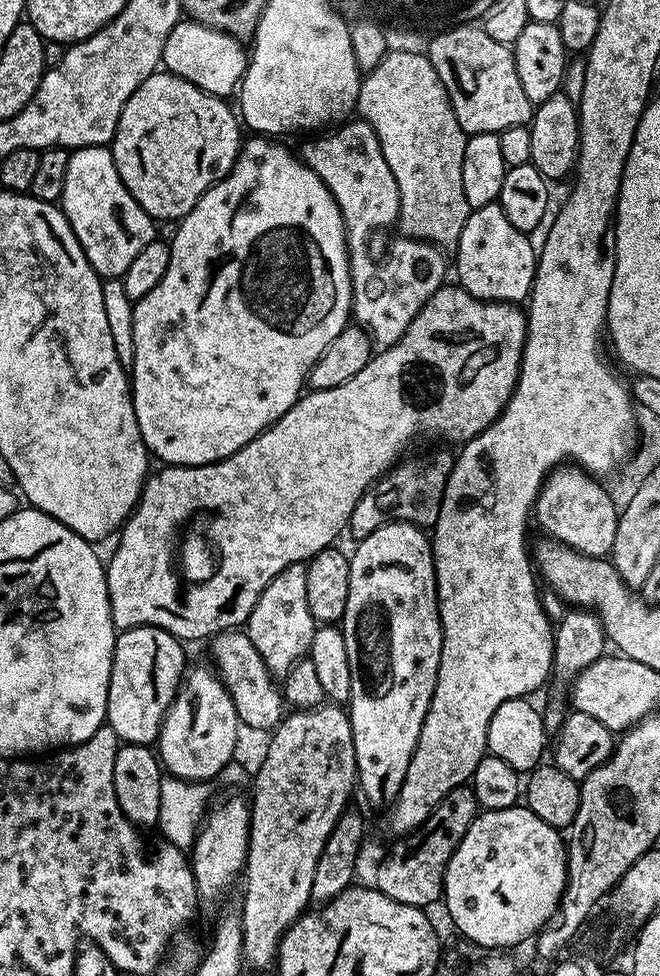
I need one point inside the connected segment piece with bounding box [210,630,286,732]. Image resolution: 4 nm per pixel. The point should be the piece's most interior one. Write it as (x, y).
(258, 701)

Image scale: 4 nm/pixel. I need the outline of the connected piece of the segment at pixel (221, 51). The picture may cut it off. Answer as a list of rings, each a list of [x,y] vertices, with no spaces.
[[[181,18],[166,38],[162,64],[175,76],[194,82],[194,86],[215,96],[228,98],[231,97],[231,92],[233,95],[239,89],[240,80],[248,68],[250,59],[245,45],[243,48],[240,44],[243,43],[235,36],[227,36],[225,32],[207,28],[204,24],[197,24],[191,18]]]

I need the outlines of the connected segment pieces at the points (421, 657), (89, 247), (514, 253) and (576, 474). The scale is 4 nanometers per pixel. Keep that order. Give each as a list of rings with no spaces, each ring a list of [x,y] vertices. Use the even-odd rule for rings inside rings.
[[[407,522],[382,526],[378,530],[374,530],[374,534],[363,537],[357,544],[360,545],[350,552],[350,598],[346,598],[346,614],[342,621],[342,631],[346,638],[346,655],[350,658],[350,674],[352,675],[350,698],[346,705],[346,711],[352,727],[359,795],[361,792],[374,807],[387,809],[399,798],[401,790],[404,789],[406,770],[410,770],[410,758],[416,749],[416,743],[436,689],[436,679],[440,669],[444,631],[440,625],[440,603],[436,597],[436,560],[432,557],[432,542],[429,533],[425,529]]]
[[[95,144],[75,149],[66,162],[66,178],[58,207],[70,222],[90,266],[101,278],[120,278],[144,247],[157,239],[157,221],[126,190],[114,166],[111,147]]]
[[[499,203],[471,209],[454,249],[459,287],[479,300],[515,305],[527,301],[536,277],[538,259],[537,249],[534,244],[532,248],[528,240],[531,240],[529,233],[510,226],[510,218],[506,218]]]
[[[561,466],[545,480],[540,497],[536,500],[534,509],[535,523],[540,523],[546,531],[552,535],[553,541],[565,544],[575,552],[581,552],[584,556],[607,557],[614,546],[614,536],[618,530],[620,517],[618,511],[611,501],[608,488],[600,485],[595,475],[589,474],[579,466]]]

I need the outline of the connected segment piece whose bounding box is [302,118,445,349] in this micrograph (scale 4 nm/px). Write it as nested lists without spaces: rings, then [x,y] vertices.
[[[352,118],[332,131],[317,135],[320,136],[317,140],[306,141],[302,159],[310,170],[314,170],[314,174],[318,174],[318,178],[322,178],[334,202],[338,202],[338,210],[344,219],[344,235],[348,237],[350,253],[348,265],[352,271],[352,316],[355,323],[381,349],[385,349],[406,334],[418,310],[422,310],[424,303],[445,283],[445,253],[426,240],[399,238],[389,246],[385,260],[375,264],[368,257],[368,239],[372,231],[397,223],[400,215],[398,182],[394,182],[394,174],[390,166],[386,166],[378,134],[374,134],[365,120]]]

